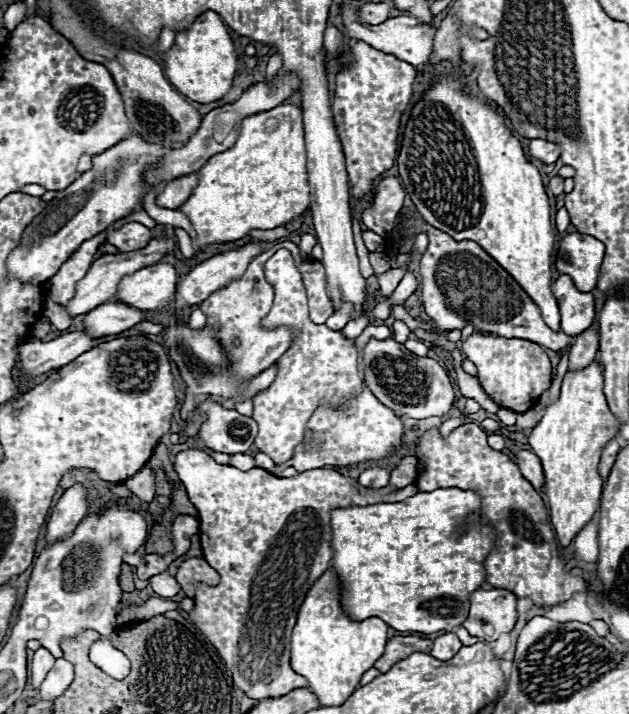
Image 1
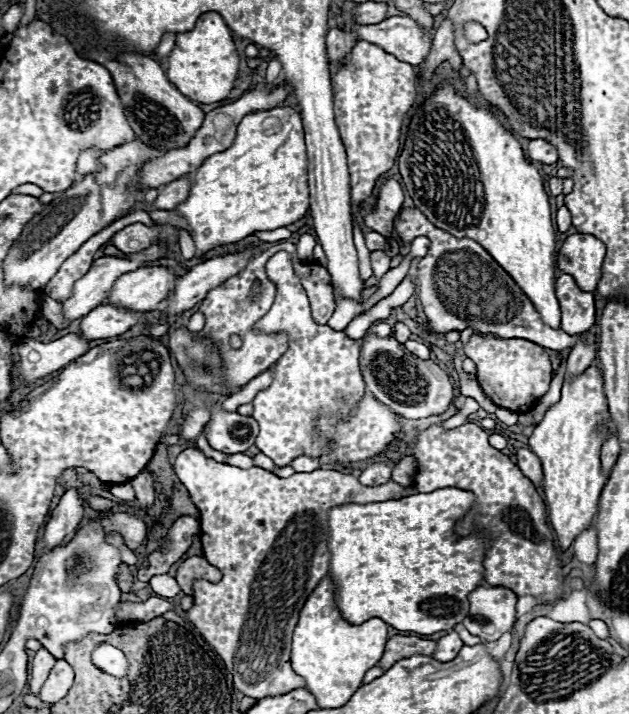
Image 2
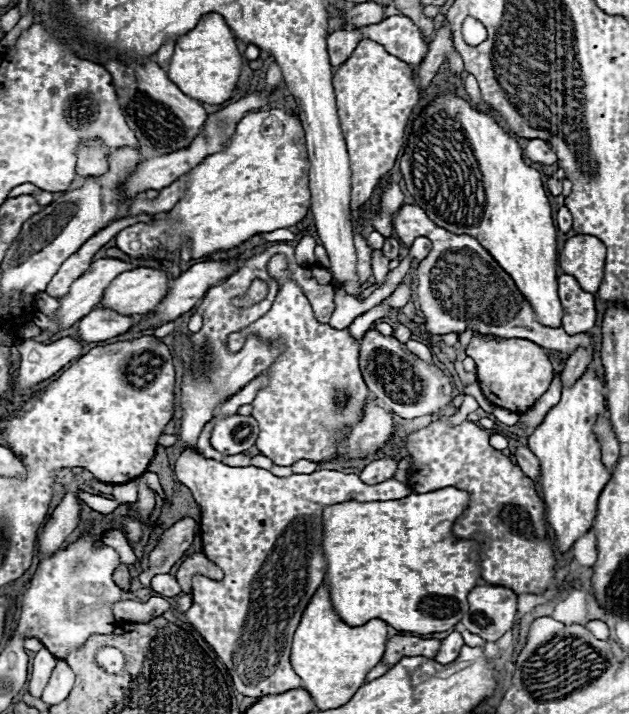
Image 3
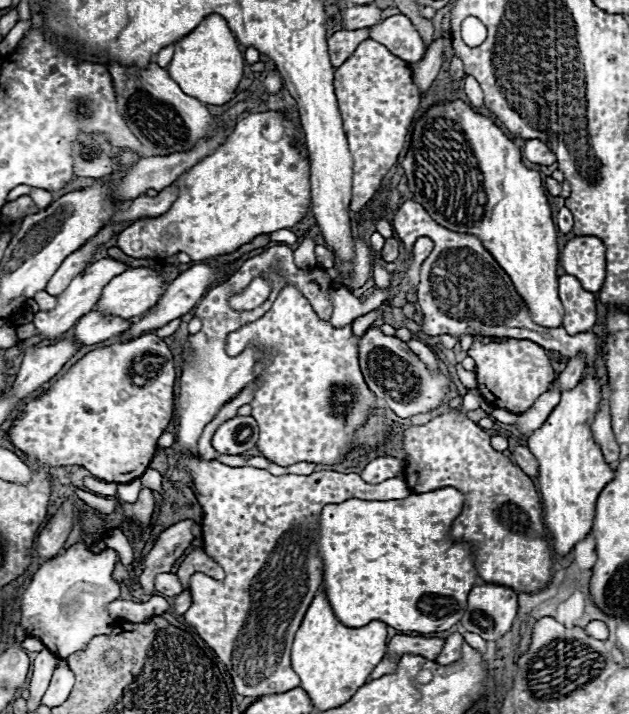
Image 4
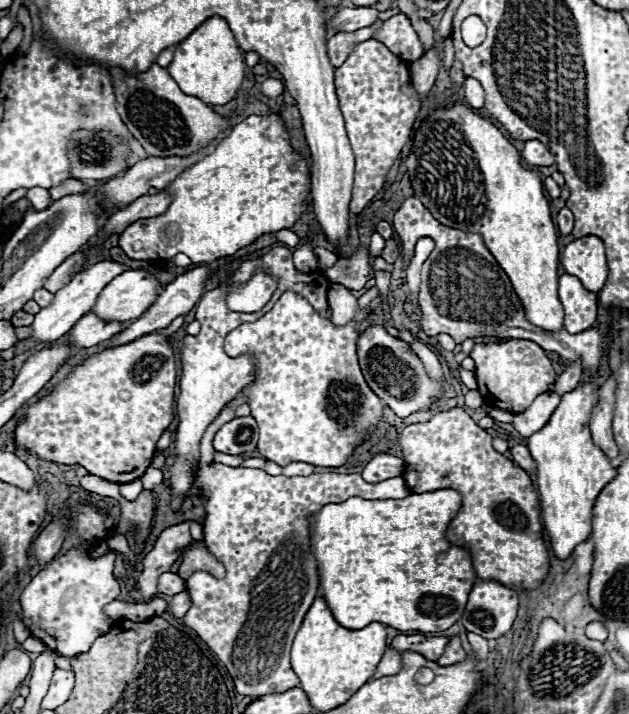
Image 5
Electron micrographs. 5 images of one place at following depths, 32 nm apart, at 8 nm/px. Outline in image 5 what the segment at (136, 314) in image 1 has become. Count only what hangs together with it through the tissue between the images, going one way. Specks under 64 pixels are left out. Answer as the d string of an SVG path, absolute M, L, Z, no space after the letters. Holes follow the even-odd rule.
M86 314L70 330L72 338L68 338L68 344L74 346L74 348L90 348L90 346L96 346L96 344L112 338L122 328L124 328L122 322L106 324L106 322L98 320L94 314Z

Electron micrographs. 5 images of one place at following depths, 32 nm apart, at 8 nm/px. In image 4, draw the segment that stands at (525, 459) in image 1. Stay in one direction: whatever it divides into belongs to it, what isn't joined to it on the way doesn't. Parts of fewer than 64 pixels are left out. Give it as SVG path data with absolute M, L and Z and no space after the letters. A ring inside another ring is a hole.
M516 446L514 452L512 452L512 456L514 456L516 464L518 464L530 478L534 478L534 476L538 474L538 462L534 460L532 452L530 452L526 446Z

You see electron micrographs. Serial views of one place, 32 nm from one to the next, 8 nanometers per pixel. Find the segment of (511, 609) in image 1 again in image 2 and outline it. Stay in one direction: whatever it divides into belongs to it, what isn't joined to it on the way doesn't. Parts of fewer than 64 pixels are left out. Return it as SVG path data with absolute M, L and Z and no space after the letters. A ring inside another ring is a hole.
M478 586L470 592L470 614L462 620L470 634L486 642L510 632L516 622L516 594L502 586Z

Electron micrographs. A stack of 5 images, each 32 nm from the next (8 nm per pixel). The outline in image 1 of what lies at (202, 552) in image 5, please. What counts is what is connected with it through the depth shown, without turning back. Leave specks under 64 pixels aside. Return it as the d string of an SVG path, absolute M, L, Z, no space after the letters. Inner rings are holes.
M188 558L180 564L176 580L182 586L182 590L186 592L186 596L194 598L196 582L206 582L206 584L214 586L220 582L220 574L204 558Z

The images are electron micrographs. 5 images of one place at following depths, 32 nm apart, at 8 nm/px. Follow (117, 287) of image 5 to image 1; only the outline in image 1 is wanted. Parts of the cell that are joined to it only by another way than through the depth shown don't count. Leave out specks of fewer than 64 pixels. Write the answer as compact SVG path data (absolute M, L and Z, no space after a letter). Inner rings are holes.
M154 264L142 268L130 276L124 276L118 284L112 302L122 302L136 310L158 310L162 304L170 302L178 274L170 264Z

